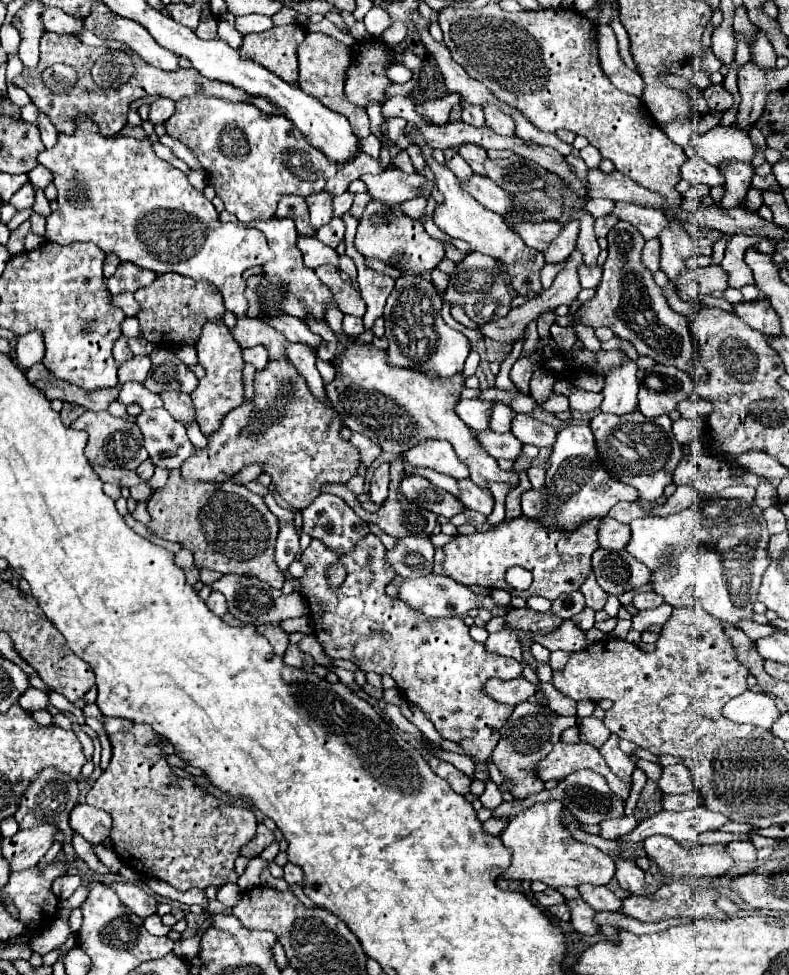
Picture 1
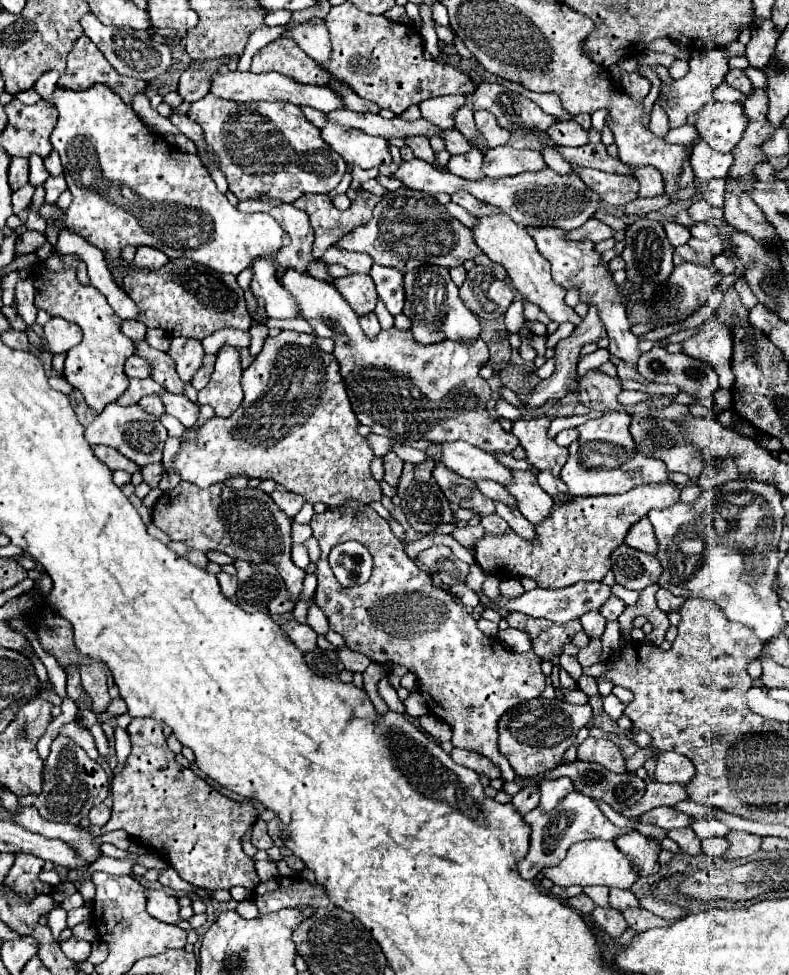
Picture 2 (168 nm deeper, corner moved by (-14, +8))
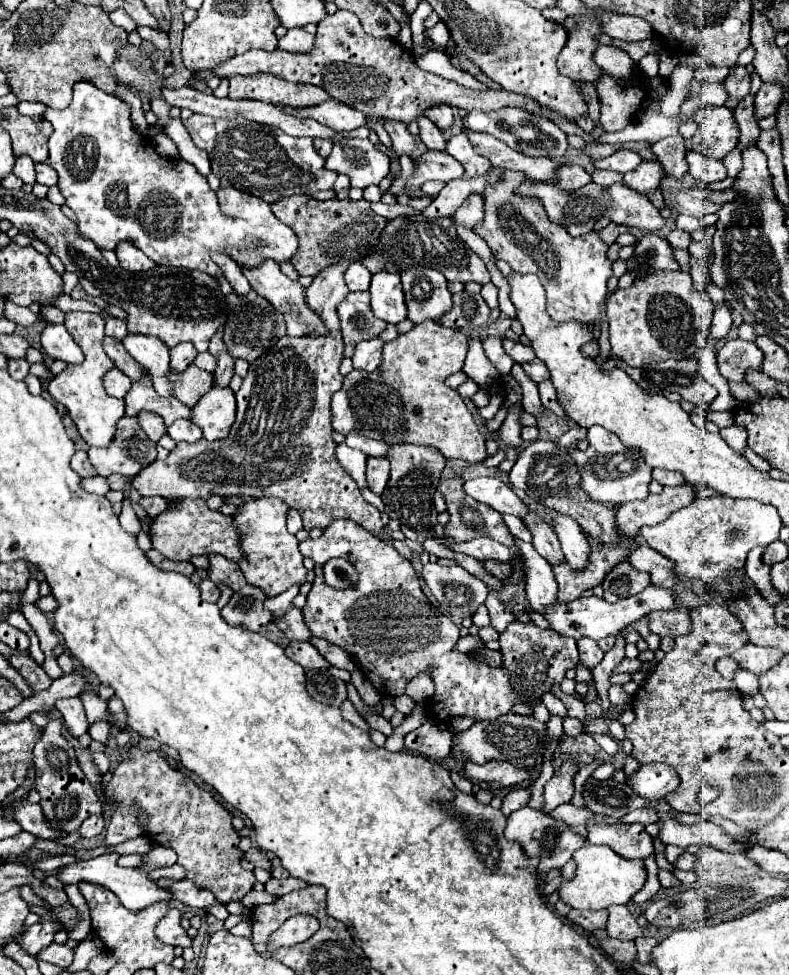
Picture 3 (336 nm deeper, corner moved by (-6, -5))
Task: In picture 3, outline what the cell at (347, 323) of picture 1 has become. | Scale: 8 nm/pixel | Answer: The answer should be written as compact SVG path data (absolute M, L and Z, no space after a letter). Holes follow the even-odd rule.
M365 339L359 341L353 353L353 367L355 369L365 369L365 371L373 371L379 367L381 361L381 347L383 341L381 339Z

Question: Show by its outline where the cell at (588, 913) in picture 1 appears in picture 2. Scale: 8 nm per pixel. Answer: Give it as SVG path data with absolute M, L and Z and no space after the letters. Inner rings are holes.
M595 908L593 910L593 920L609 934L609 936L613 936L613 938L619 938L629 926L627 926L627 922L625 922L625 918L623 918L623 914L619 912L619 910L613 910L613 908L609 908L609 910L603 910L603 908Z

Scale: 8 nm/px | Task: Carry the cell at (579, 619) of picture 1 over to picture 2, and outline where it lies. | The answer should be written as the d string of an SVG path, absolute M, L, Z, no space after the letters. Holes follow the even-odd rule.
M587 612L587 614L583 614L581 616L581 624L583 624L583 632L589 638L593 638L593 640L601 638L603 632L605 632L605 618L599 612Z

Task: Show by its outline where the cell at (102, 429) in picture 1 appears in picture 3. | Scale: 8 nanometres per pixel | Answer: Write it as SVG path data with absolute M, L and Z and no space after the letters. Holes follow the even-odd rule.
M123 417L117 423L117 431L115 431L115 437L109 443L109 447L103 447L103 449L101 447L89 447L87 455L89 455L89 461L95 467L97 475L109 477L111 473L119 473L125 477L135 477L141 469L145 469L147 465L151 465L157 459L155 445L157 443L145 435L145 431L141 429L141 425L137 423L135 417Z

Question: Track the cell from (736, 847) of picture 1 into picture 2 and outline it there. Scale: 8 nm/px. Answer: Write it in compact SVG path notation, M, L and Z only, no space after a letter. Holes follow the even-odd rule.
M709 838L709 840L701 842L701 848L707 856L723 856L727 852L729 844L725 838Z

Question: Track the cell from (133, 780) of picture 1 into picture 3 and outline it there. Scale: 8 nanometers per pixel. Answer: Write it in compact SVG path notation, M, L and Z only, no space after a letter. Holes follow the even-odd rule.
M131 743L129 759L117 765L117 769L113 771L113 779L105 785L105 797L107 797L107 805L113 811L111 821L107 825L107 833L105 833L107 845L117 845L135 837L149 837L157 845L171 847L179 855L177 865L181 865L187 873L185 879L189 879L201 889L211 891L215 899L223 905L227 905L229 901L241 901L253 889L253 883L255 883L253 871L245 871L239 865L241 851L239 851L239 835L235 833L231 823L233 815L227 809L223 809L211 797L209 791L199 789L189 777L181 775L177 769L171 769L169 763L157 751L145 751L139 747L139 743ZM139 811L147 815L147 825L139 823L139 817L137 817Z

